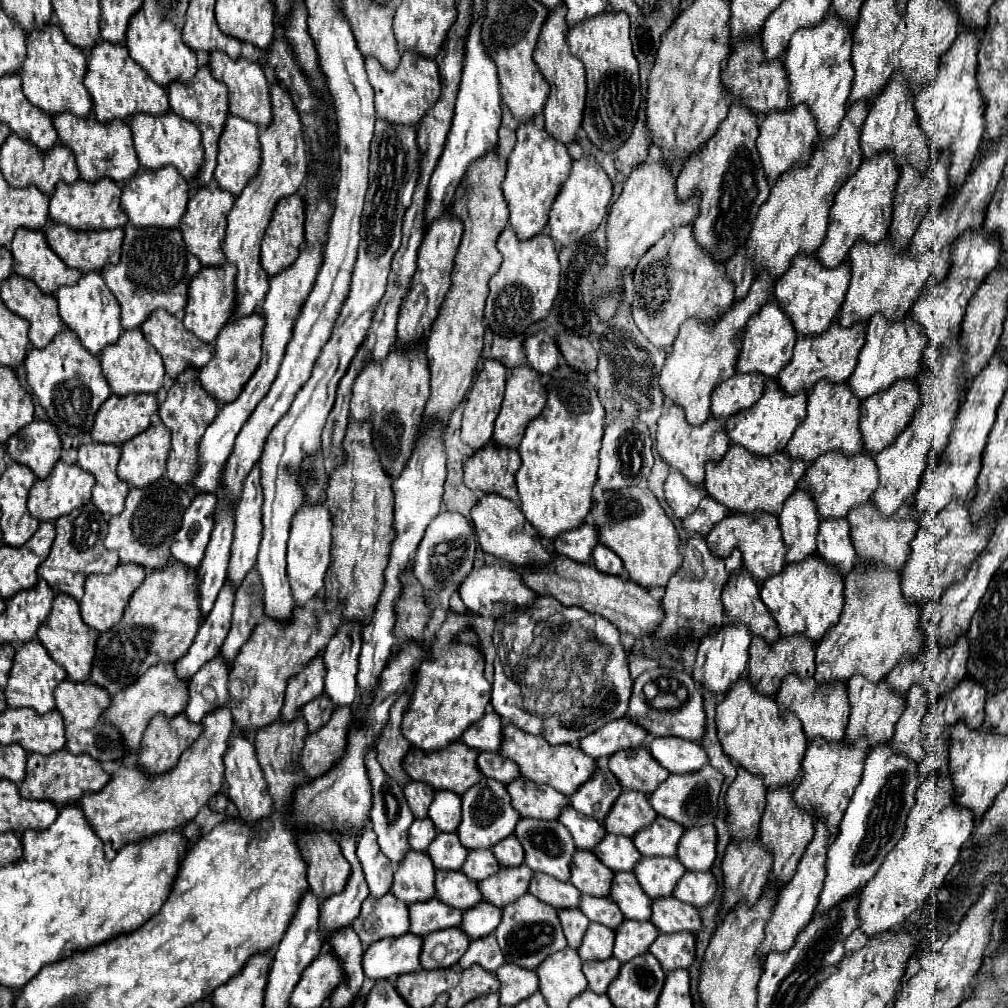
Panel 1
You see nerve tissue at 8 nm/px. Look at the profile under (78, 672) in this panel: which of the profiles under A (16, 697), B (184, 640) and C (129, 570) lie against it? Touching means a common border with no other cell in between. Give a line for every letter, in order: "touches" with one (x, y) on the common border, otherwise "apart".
A: touches (51, 657)
B: touches (93, 657)
C: touches (83, 620)

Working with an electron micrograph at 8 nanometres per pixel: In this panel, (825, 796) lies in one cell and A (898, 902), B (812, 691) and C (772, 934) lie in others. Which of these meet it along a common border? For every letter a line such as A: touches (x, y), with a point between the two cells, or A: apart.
A: apart
B: touches (825, 741)
C: touches (825, 827)

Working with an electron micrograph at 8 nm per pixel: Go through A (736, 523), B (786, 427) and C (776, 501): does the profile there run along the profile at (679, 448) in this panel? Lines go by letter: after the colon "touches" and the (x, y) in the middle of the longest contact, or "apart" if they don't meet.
A: apart
B: touches (725, 435)
C: touches (714, 462)

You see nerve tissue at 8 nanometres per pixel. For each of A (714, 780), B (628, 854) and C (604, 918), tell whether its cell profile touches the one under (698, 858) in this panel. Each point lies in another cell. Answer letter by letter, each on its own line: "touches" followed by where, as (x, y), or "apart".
A: touches (698, 825)
B: apart
C: apart

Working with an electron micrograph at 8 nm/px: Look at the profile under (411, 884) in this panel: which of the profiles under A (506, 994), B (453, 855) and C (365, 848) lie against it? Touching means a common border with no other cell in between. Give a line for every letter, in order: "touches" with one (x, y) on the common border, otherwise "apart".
A: apart
B: touches (430, 861)
C: touches (392, 878)

